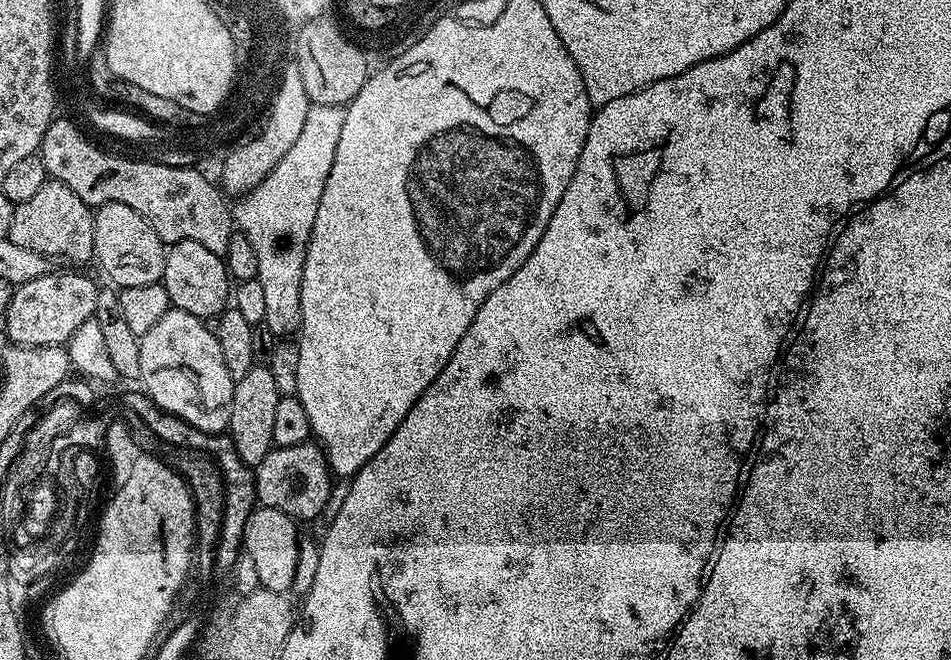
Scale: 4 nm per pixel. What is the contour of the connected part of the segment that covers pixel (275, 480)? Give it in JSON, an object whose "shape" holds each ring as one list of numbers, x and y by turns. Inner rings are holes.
{"shape":[[316,442,285,448,273,447,266,458,255,465,254,471,257,501,265,508,282,510,297,522,314,519,332,496,334,476,324,458,321,445]]}

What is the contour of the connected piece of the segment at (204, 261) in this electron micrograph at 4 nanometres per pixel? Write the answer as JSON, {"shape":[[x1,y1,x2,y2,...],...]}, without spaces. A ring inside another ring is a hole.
{"shape":[[180,238,165,251,162,283,168,291,171,307,181,308,195,316,219,317,220,313,229,307,230,277,224,258,206,250,202,242]]}

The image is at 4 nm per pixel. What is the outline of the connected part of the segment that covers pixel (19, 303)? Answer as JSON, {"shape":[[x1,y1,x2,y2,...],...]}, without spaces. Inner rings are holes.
{"shape":[[49,270,46,274,42,274,42,278,34,278,25,284,15,285,10,298,10,306,3,313,5,328,3,328,3,331,13,344,21,344,22,346,54,346,59,344,64,346,67,345,68,340,74,334,74,330,78,330,78,326,82,326,82,322,95,317,100,288,90,277,83,276,80,273,83,271,72,271,76,272]]}

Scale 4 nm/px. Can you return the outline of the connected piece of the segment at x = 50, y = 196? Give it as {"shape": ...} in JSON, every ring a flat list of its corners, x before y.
{"shape":[[49,178,27,202,16,205,8,240,26,250,34,250,34,254,49,258,57,256,60,260,73,260,76,263,73,265,84,266,80,264,91,261,94,256,93,215,90,205,82,202,70,186]]}

